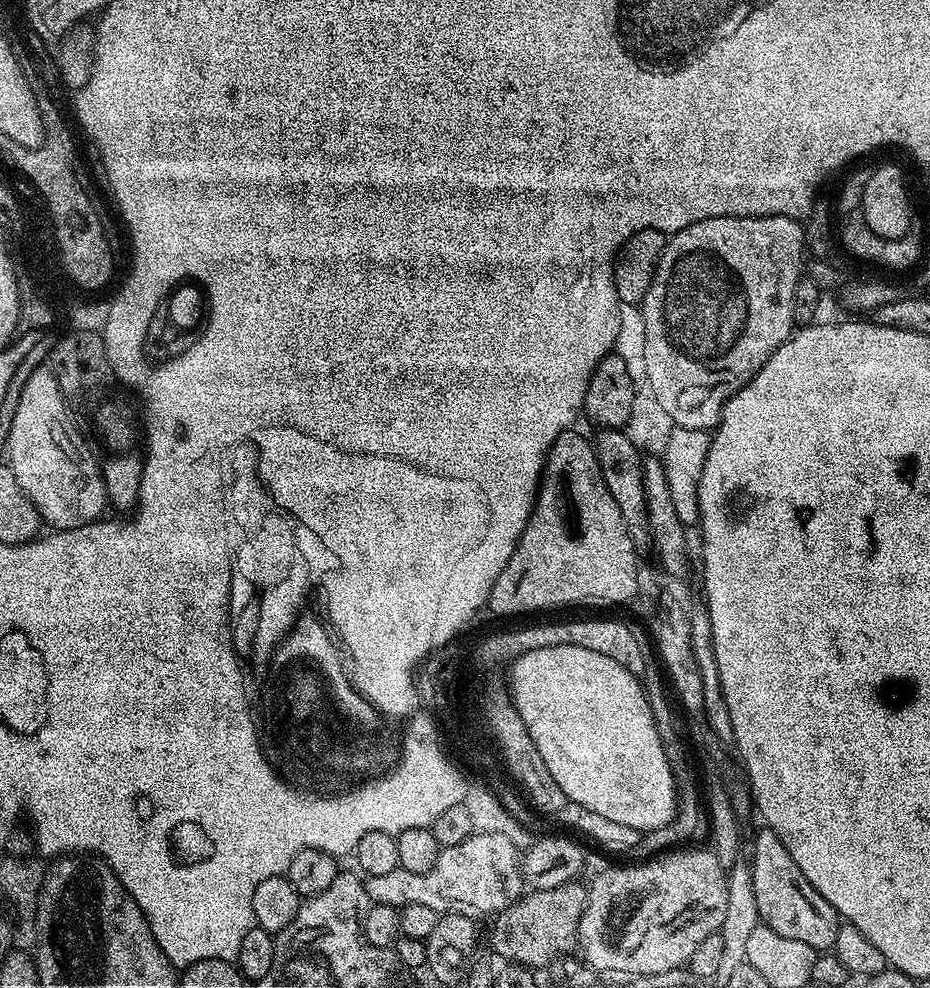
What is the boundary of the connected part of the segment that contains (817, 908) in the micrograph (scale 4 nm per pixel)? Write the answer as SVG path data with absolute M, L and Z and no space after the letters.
M767 826L761 827L752 844L750 865L754 897L763 927L774 930L774 934L782 934L782 938L806 942L806 946L815 948L817 953L824 954L831 950L834 938L838 938L842 918L834 906L830 906L830 902L826 902L826 898L822 898L822 894L810 886L806 874L798 870L798 862L790 858L790 850L782 846L778 834Z

